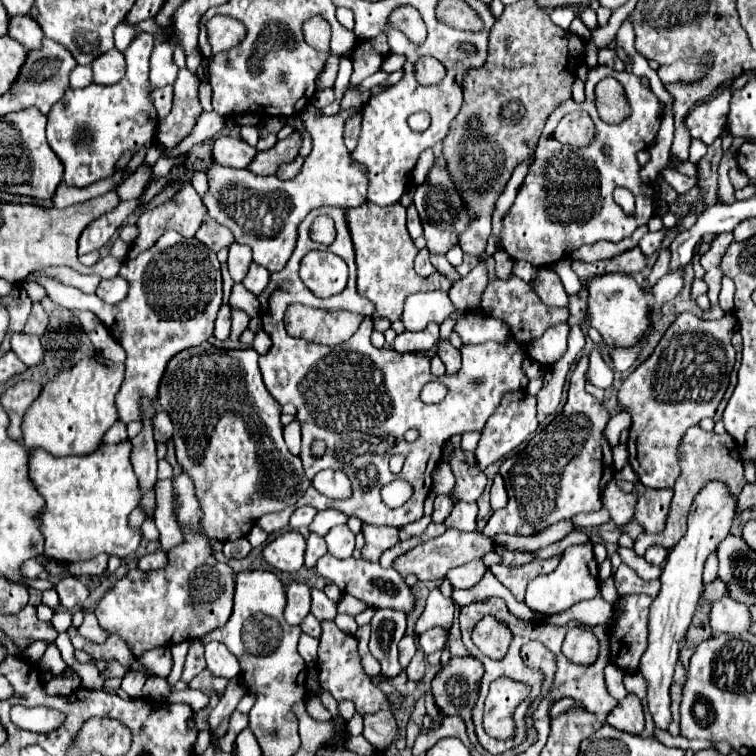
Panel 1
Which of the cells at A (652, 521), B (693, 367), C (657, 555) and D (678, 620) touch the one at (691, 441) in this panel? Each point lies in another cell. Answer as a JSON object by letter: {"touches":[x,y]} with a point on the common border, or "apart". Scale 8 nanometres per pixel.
{"A":{"touches":[666,517]},"B":{"touches":[680,454]},"C":{"touches":[655,545]},"D":{"touches":[693,502]}}

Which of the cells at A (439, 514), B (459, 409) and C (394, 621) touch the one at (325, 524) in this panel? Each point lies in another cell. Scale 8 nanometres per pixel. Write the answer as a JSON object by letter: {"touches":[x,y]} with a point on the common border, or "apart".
{"A":"apart","B":{"touches":[335,509]},"C":"apart"}

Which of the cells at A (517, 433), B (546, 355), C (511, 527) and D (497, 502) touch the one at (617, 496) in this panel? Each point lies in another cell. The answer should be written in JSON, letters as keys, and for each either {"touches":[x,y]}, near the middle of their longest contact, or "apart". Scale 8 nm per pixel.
{"A":"apart","B":"apart","C":{"touches":[602,493]},"D":"apart"}

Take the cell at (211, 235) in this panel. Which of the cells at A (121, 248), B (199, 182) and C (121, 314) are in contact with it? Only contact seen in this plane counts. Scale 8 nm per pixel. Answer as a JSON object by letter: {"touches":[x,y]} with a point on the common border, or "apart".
{"A":"apart","B":"apart","C":{"touches":[205,244]}}

